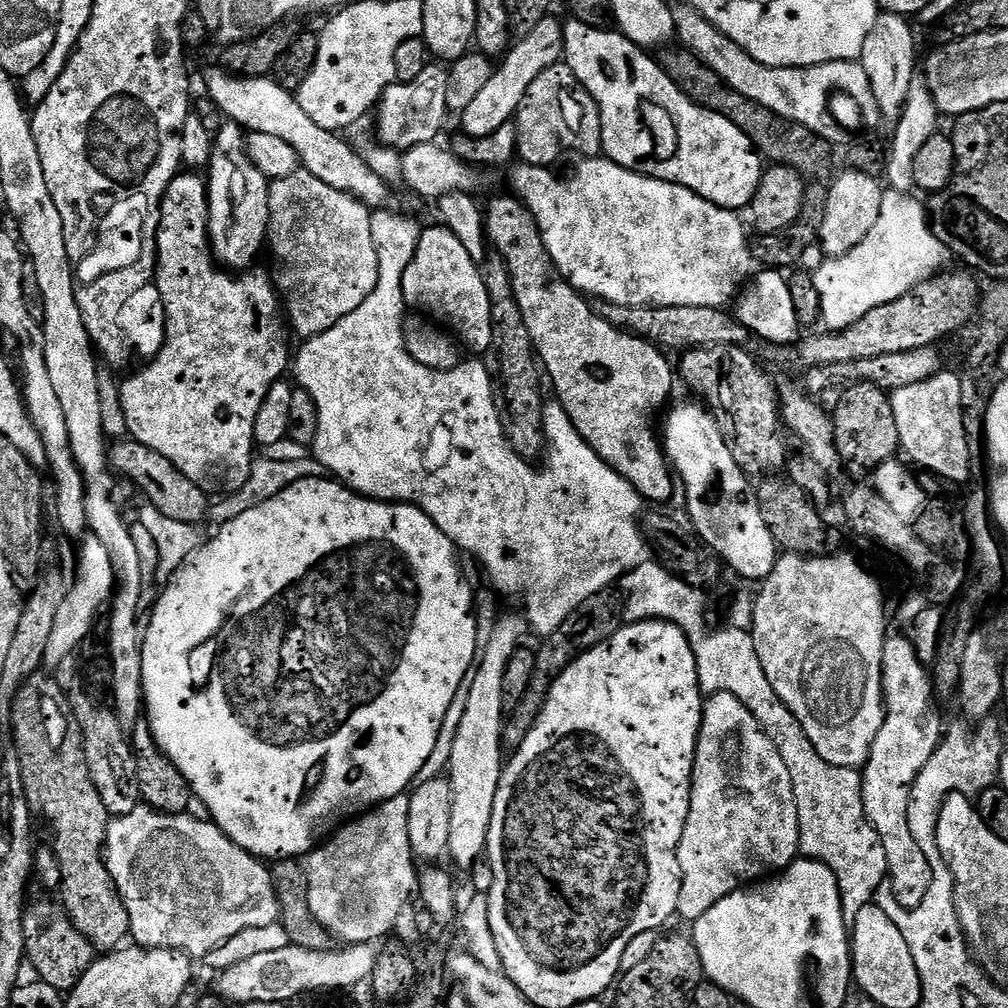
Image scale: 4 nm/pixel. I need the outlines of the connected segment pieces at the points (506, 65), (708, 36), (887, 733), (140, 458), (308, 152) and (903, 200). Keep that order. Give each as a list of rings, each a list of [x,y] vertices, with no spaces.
[[[550,14],[546,18],[542,18],[542,22],[538,22],[538,26],[534,26],[534,30],[519,37],[503,53],[502,59],[499,61],[501,64],[498,64],[493,71],[490,82],[486,82],[486,87],[475,96],[470,102],[470,106],[466,106],[466,110],[459,113],[458,120],[464,127],[461,128],[463,135],[486,138],[497,132],[502,126],[509,124],[519,110],[530,82],[534,82],[534,78],[538,78],[538,74],[542,74],[542,70],[559,64],[563,60],[564,24],[556,21],[555,15]]]
[[[688,4],[675,5],[672,8],[672,17],[676,27],[675,39],[681,40],[679,43],[687,51],[693,52],[703,64],[708,64],[714,70],[714,74],[718,74],[726,84],[738,90],[738,94],[746,94],[750,102],[758,102],[758,106],[766,106],[766,110],[814,130],[818,136],[829,142],[837,142],[836,140],[844,136],[839,122],[828,113],[828,95],[831,92],[845,92],[860,107],[866,123],[881,123],[880,107],[870,90],[870,78],[866,78],[866,70],[859,62],[839,60],[819,64],[813,68],[766,66],[750,58],[750,54],[746,54],[746,50],[742,50],[738,42],[734,42],[725,32],[721,32],[715,23],[711,24],[698,9],[691,8]]]
[[[889,635],[882,646],[882,682],[884,683],[884,725],[874,738],[870,758],[862,769],[864,812],[878,830],[882,846],[886,846],[887,879],[894,898],[903,908],[922,906],[926,890],[930,890],[930,862],[922,854],[908,825],[908,799],[913,782],[922,766],[930,762],[942,744],[940,716],[932,705],[934,689],[930,672],[916,656],[916,649],[907,635]]]
[[[131,438],[120,440],[109,449],[109,463],[118,474],[120,472],[130,478],[147,497],[147,503],[166,517],[200,526],[209,515],[210,500],[207,493],[195,486],[194,482],[177,470],[169,459],[162,458],[162,454],[157,451],[152,451]]]
[[[216,66],[208,76],[206,95],[220,108],[233,124],[248,132],[274,134],[294,146],[303,167],[313,172],[326,186],[348,192],[366,205],[369,210],[380,210],[388,200],[388,184],[343,140],[343,135],[326,130],[302,110],[299,99],[287,92],[272,78],[245,78],[234,76]]]
[[[885,191],[882,198],[882,210],[878,214],[878,222],[874,222],[874,230],[841,256],[825,259],[824,265],[813,275],[814,286],[821,296],[820,314],[823,323],[831,331],[841,332],[844,328],[854,326],[864,314],[870,314],[874,306],[886,306],[886,302],[894,302],[894,298],[902,298],[908,292],[915,292],[923,280],[931,280],[941,271],[946,257],[946,249],[942,242],[932,233],[932,225],[928,223],[928,214],[923,203],[915,200],[915,195],[906,192]]]

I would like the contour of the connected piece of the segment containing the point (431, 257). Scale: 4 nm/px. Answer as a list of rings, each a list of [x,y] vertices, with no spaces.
[[[445,226],[438,228],[425,227],[420,234],[420,241],[414,250],[414,258],[410,258],[410,266],[406,266],[406,274],[402,278],[404,303],[409,309],[420,314],[427,314],[433,321],[439,322],[465,349],[472,352],[487,353],[492,337],[492,319],[490,318],[490,294],[486,290],[486,282],[482,282],[481,265],[470,258],[469,251],[462,242]]]

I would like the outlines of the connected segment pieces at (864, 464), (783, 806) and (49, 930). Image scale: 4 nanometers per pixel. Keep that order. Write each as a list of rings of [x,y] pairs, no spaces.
[[[849,384],[839,394],[836,412],[831,413],[836,449],[841,461],[854,471],[876,468],[884,464],[895,452],[901,451],[898,422],[894,422],[894,410],[887,391],[874,384]]]
[[[725,692],[711,693],[702,704],[700,737],[694,745],[694,755],[692,757],[690,810],[688,815],[684,817],[682,838],[676,846],[676,867],[678,869],[676,911],[679,919],[682,918],[688,920],[687,922],[695,922],[698,918],[702,918],[702,914],[706,914],[706,910],[710,910],[710,906],[722,902],[722,898],[726,898],[731,892],[739,892],[741,888],[767,877],[764,876],[767,872],[779,874],[785,868],[789,868],[793,860],[797,859],[799,852],[800,827],[798,826],[798,806],[794,802],[794,786],[790,782],[790,770],[786,770],[786,762],[782,762],[782,754],[778,754],[774,742],[770,742],[770,738],[766,738],[766,734],[760,729],[760,723],[754,718],[754,714],[750,714],[750,710],[746,710],[746,706],[742,706],[742,702],[738,702],[738,698],[734,698],[734,694],[726,694]]]
[[[40,900],[37,904],[29,903],[24,914],[24,951],[30,968],[37,972],[39,983],[57,988],[61,994],[71,992],[73,986],[80,981],[82,974],[92,965],[94,949],[88,939],[72,925],[67,911],[59,903],[51,904],[48,900]]]

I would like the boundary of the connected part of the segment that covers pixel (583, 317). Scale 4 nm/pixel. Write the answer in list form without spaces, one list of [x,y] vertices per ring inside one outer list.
[[[507,195],[508,196],[500,196],[497,200],[490,201],[488,206],[486,204],[486,211],[483,213],[486,240],[495,251],[499,252],[500,257],[504,259],[506,266],[510,270],[514,294],[518,298],[518,306],[522,310],[522,318],[526,322],[526,330],[530,330],[532,347],[536,350],[539,363],[542,365],[547,379],[548,376],[552,379],[552,388],[556,391],[555,399],[564,407],[566,414],[570,418],[570,422],[578,430],[578,434],[581,438],[585,440],[619,476],[629,480],[645,501],[670,499],[672,496],[672,476],[674,480],[674,472],[670,467],[670,461],[662,447],[662,440],[658,435],[657,429],[656,432],[652,429],[652,415],[667,402],[668,395],[672,392],[672,372],[674,376],[674,364],[671,364],[671,362],[664,357],[667,356],[665,349],[657,348],[656,345],[652,344],[649,340],[643,340],[642,337],[635,336],[633,332],[626,332],[622,328],[616,328],[606,318],[602,318],[599,311],[594,310],[594,308],[588,305],[591,303],[556,271],[556,264],[550,258],[550,254],[546,250],[546,246],[540,237],[540,227],[536,225],[536,219],[532,217],[532,212],[524,204],[524,201],[517,198],[515,195]]]

